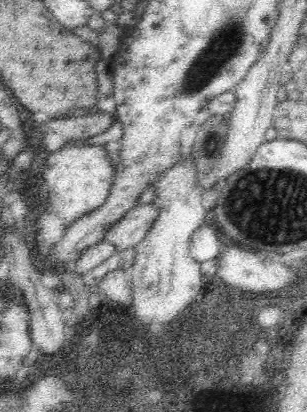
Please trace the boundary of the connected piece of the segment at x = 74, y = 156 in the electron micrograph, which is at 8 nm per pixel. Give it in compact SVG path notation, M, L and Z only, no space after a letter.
M68 140L63 147L49 153L43 171L47 211L60 217L65 228L105 203L115 175L115 167L110 162L105 144L74 146L74 142Z

